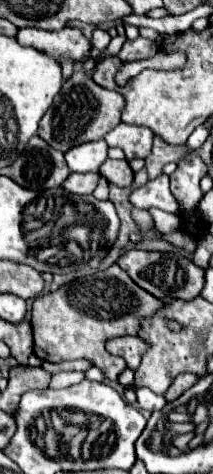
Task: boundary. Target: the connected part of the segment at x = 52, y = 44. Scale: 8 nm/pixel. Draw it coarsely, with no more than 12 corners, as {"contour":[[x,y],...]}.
{"contour":[[24,27],[20,45],[34,47],[58,61],[80,63],[92,45],[80,29],[44,31]]}

